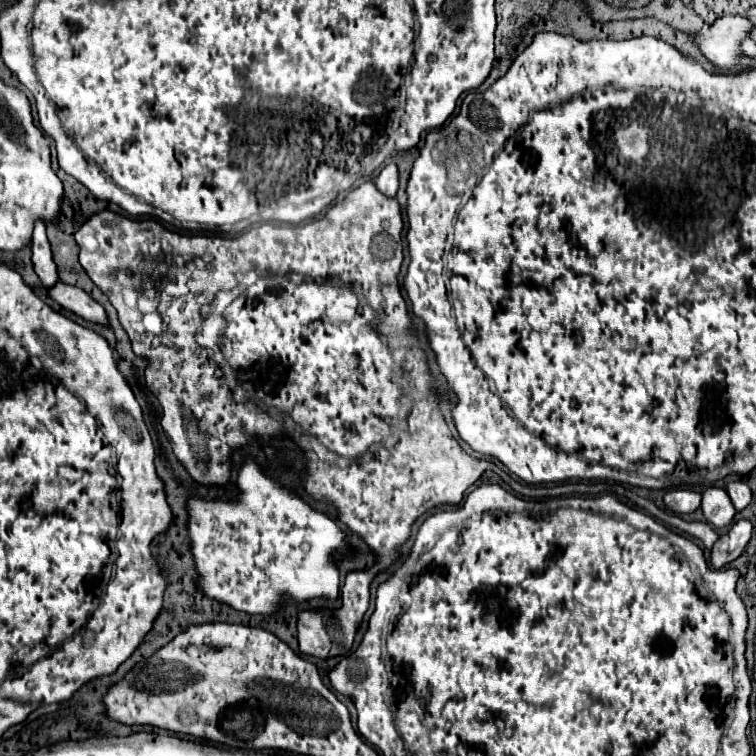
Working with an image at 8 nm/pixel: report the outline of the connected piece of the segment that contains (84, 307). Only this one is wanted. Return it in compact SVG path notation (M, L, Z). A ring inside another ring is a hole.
M58 281L54 287L48 289L48 295L58 303L62 305L64 309L80 315L82 319L86 321L94 321L98 325L108 325L108 317L106 317L106 311L100 303L96 303L86 291L82 291L80 287L74 287L74 285L68 285L68 283L62 283Z

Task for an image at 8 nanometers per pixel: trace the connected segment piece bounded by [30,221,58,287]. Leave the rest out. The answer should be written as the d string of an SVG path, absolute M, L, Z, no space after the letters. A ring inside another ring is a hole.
M38 221L38 225L34 225L30 249L32 249L32 263L34 263L36 275L40 277L44 287L54 285L54 281L58 281L58 273L56 273L56 263L52 259L50 243L46 237L46 227L42 221Z

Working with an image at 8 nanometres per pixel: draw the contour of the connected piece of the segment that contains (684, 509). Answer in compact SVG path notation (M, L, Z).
M676 489L676 491L668 491L664 495L664 503L670 511L684 515L684 513L692 513L700 507L702 501L702 493L698 491L688 491L688 489Z

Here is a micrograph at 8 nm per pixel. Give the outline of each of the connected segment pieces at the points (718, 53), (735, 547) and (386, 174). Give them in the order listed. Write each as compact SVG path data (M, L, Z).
M720 17L712 27L694 35L700 51L718 67L732 69L744 57L742 43L752 33L754 23L744 17Z
M740 519L732 525L732 529L722 535L718 539L718 543L712 547L710 551L710 563L716 569L726 567L728 563L732 563L736 557L740 557L740 553L744 551L744 547L748 545L752 535L752 523L748 519Z
M388 163L388 165L380 171L380 175L378 175L378 179L376 179L376 187L378 187L384 195L388 195L388 197L394 197L394 195L396 195L396 191L398 191L398 167L396 167L394 163Z

